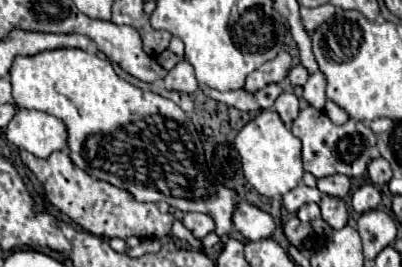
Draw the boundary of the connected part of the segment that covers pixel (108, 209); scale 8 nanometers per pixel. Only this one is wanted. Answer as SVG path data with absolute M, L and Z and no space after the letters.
M21 152L23 162L29 166L29 170L37 176L37 180L43 186L43 200L67 214L75 224L79 224L83 230L99 236L99 238L165 238L171 234L171 226L175 218L171 214L161 214L157 204L153 202L137 202L131 192L117 188L105 180L97 180L89 176L85 170L75 166L67 152L53 152L51 158L37 158L31 152Z

